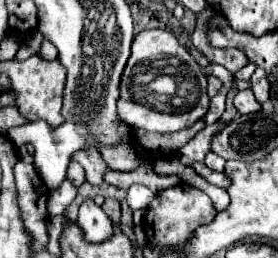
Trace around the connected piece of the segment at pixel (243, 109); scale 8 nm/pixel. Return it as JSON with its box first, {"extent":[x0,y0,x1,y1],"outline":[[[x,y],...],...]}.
{"extent":[233,89,261,115],"outline":[[[251,89],[239,91],[239,93],[235,95],[235,101],[233,101],[233,103],[235,103],[237,111],[243,113],[243,115],[251,115],[251,113],[255,113],[255,111],[261,109],[261,103],[255,99],[255,95],[253,95]]]}

